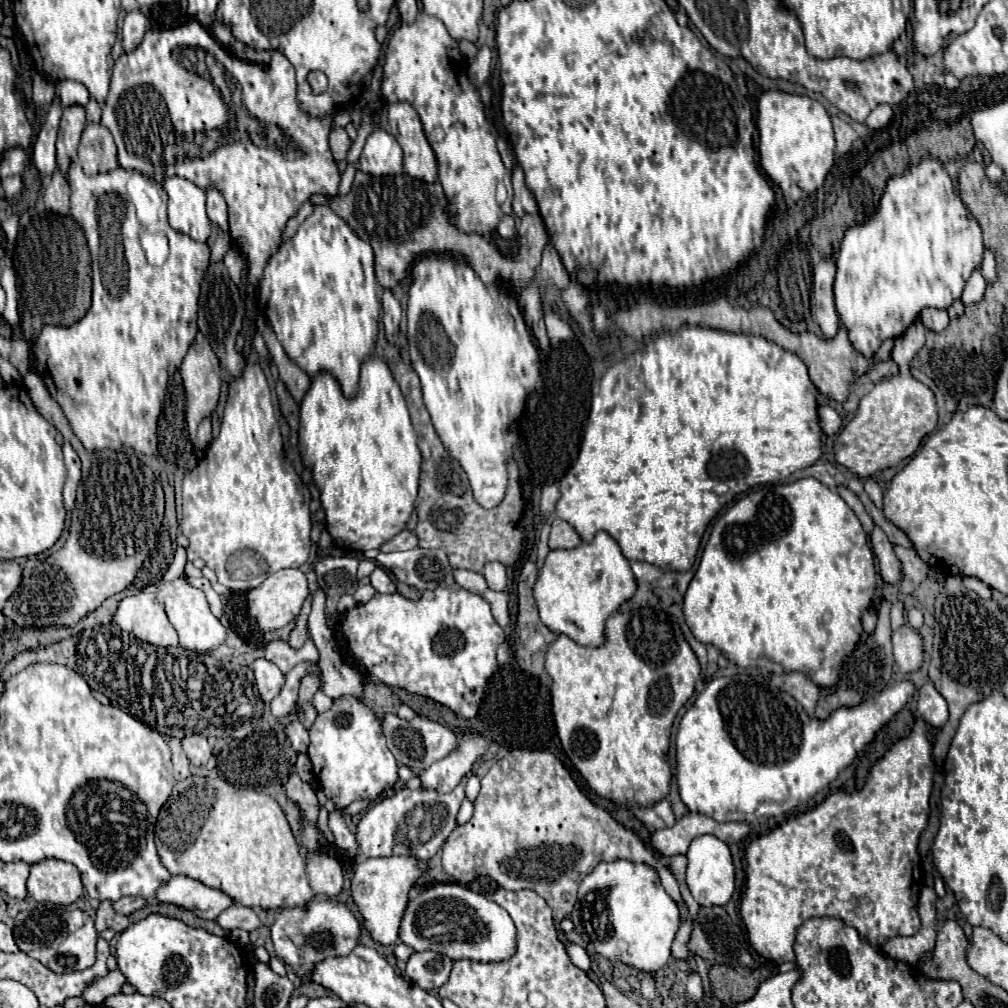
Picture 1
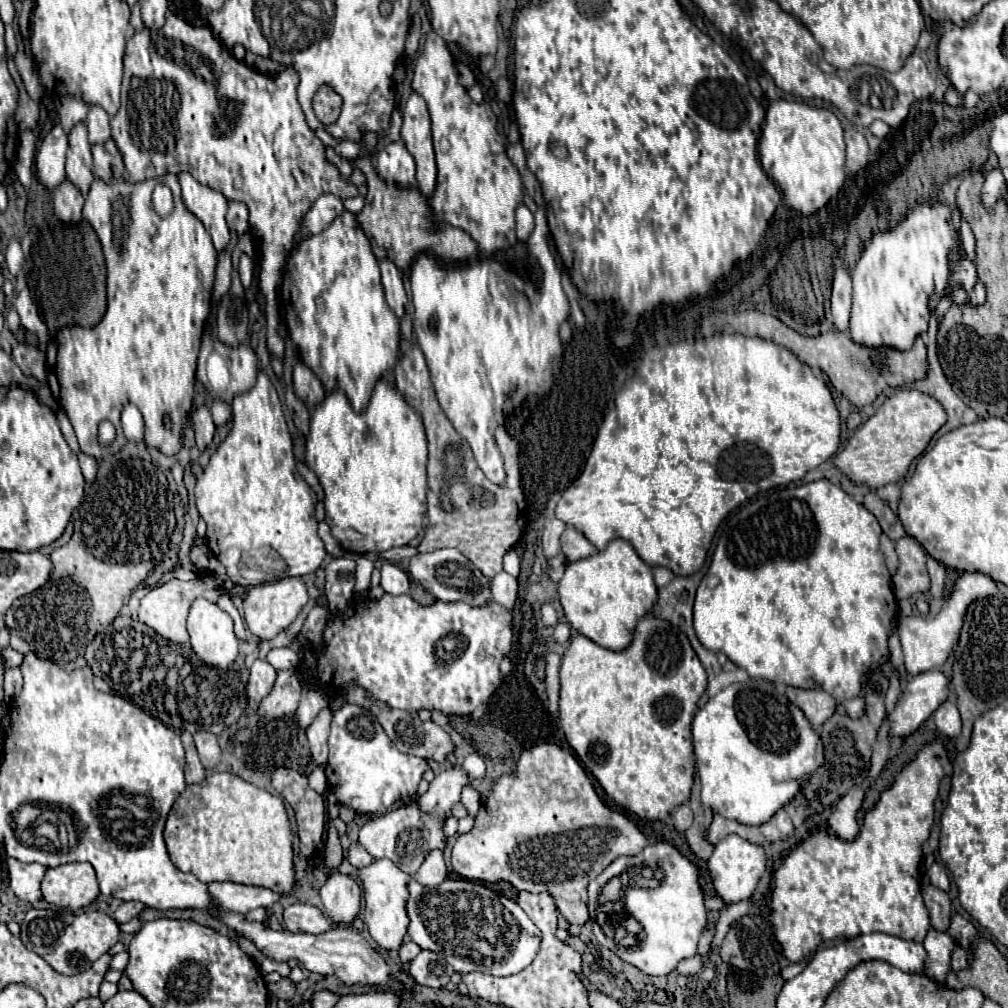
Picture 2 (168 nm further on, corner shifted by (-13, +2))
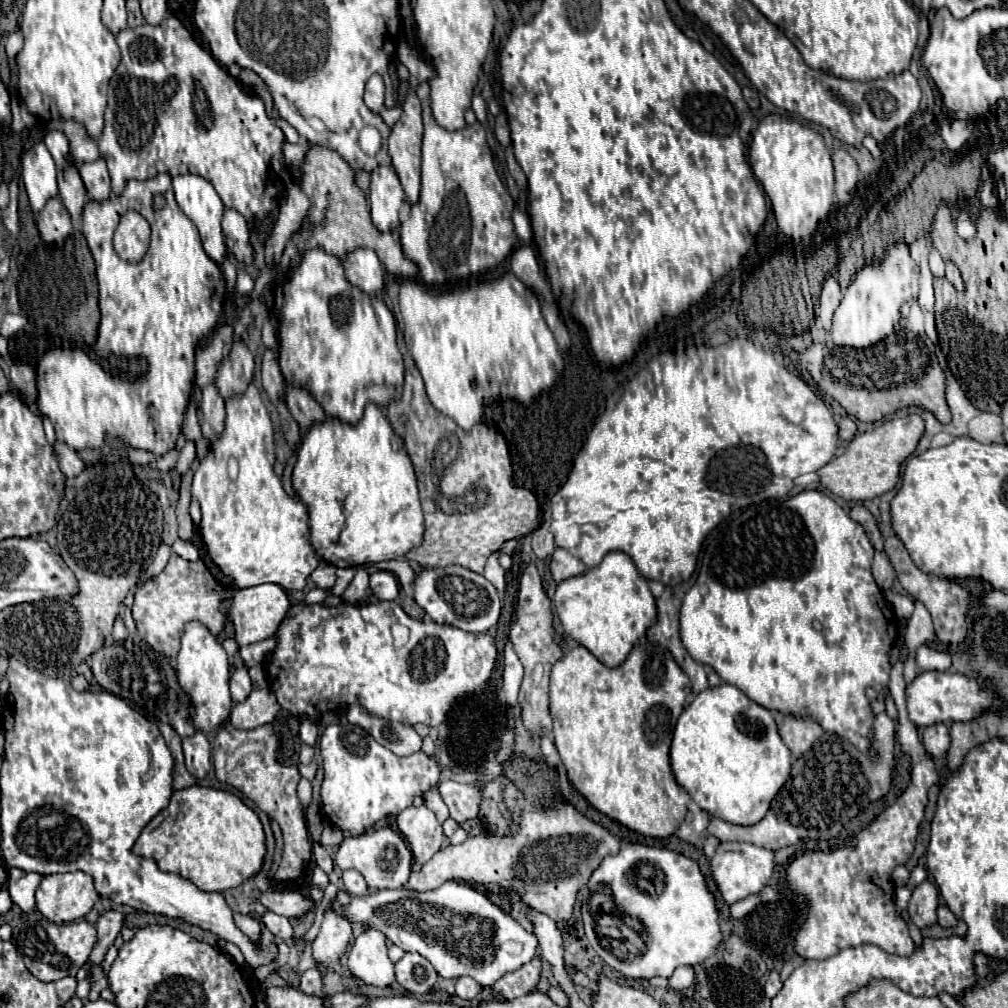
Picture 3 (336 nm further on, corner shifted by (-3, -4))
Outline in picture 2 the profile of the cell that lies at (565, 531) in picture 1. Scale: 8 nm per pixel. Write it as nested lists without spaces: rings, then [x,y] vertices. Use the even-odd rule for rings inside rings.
[[[567,526],[565,532],[563,532],[563,536],[561,536],[561,550],[563,550],[563,554],[567,556],[569,562],[587,558],[589,554],[597,552],[597,548],[573,526]]]

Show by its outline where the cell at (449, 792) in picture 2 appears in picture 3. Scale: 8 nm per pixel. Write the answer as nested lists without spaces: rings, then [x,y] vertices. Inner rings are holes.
[[[427,806],[405,808],[397,816],[397,830],[409,844],[417,864],[425,864],[435,852],[439,852],[445,840],[441,824]]]

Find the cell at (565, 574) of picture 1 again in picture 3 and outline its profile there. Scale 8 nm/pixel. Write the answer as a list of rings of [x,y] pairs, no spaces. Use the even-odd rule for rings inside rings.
[[[609,552],[599,566],[587,570],[583,576],[561,582],[555,592],[555,608],[565,634],[609,668],[621,666],[657,620],[655,596],[633,560],[623,552]]]

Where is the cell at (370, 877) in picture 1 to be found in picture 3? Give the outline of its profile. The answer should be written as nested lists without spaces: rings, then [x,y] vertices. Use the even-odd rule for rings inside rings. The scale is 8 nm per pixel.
[[[367,928],[349,952],[349,970],[371,986],[391,986],[395,980],[393,962],[387,956],[387,938],[375,928]]]

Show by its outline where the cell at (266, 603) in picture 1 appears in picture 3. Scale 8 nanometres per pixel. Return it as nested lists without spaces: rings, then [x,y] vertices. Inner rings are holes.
[[[261,584],[253,588],[237,590],[231,604],[231,622],[235,626],[235,640],[239,646],[249,646],[255,642],[261,642],[265,638],[271,638],[275,630],[279,628],[283,616],[287,614],[289,600],[281,586],[277,584]]]

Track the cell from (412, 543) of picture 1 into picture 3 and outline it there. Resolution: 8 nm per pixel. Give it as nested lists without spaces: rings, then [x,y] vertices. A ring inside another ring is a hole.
[[[399,558],[399,560],[379,562],[379,564],[377,564],[377,568],[379,568],[379,570],[385,570],[385,572],[395,574],[403,586],[405,586],[405,584],[413,584],[413,580],[415,580],[415,572],[413,572],[413,568],[411,568],[411,566],[409,566],[409,562],[407,562],[407,560],[403,560],[403,558]]]

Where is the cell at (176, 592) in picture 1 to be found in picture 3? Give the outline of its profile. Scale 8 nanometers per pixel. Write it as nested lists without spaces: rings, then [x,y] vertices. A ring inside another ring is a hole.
[[[191,622],[185,628],[185,634],[181,638],[181,650],[175,660],[175,672],[177,672],[177,682],[185,696],[191,702],[191,722],[197,730],[201,732],[213,732],[219,728],[231,714],[231,694],[229,694],[229,662],[227,654],[221,648],[221,644],[207,632],[207,628],[199,622]]]

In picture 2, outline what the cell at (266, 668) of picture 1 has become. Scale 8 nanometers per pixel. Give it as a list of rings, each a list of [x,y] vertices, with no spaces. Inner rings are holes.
[[[255,660],[253,666],[251,666],[249,684],[247,684],[249,698],[259,702],[265,696],[269,696],[269,692],[273,690],[275,680],[277,680],[277,670],[267,660]]]

